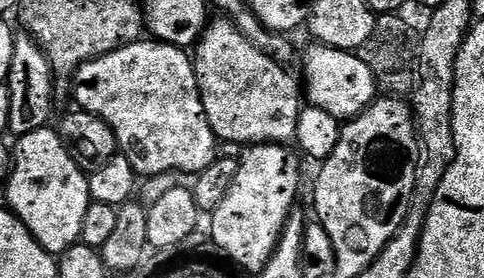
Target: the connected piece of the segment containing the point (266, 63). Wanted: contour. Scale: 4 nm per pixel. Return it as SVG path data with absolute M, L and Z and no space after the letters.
M220 17L208 22L195 45L193 60L199 98L218 140L237 143L239 147L250 147L263 144L287 145L295 139L297 119L300 118L300 111L303 108L303 89L298 78L287 72L276 58L257 48L247 36L241 35L230 20Z

